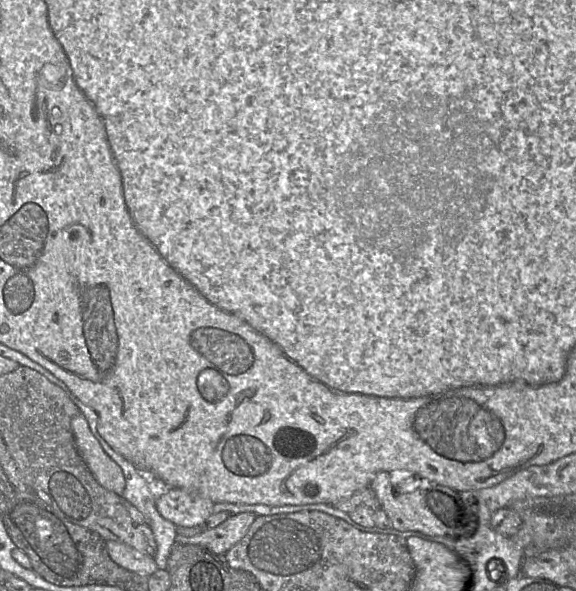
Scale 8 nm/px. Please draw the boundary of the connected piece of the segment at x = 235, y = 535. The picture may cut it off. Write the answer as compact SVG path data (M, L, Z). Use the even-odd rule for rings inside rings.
M250 512L231 515L219 526L192 537L177 535L176 544L202 546L225 555L248 532L257 516Z

